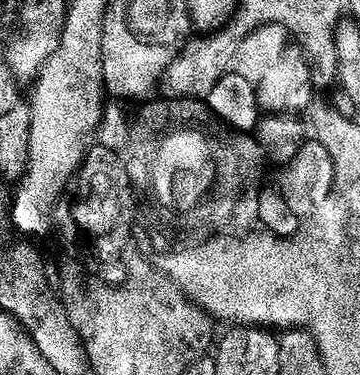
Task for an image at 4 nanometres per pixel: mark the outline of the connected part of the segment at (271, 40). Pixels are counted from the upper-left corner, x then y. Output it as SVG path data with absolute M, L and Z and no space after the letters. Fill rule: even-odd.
M281 24L254 26L235 47L227 70L235 77L242 76L255 87L258 108L269 110L266 112L279 115L299 113L295 111L303 113L313 103L312 68L304 55L304 50Z

